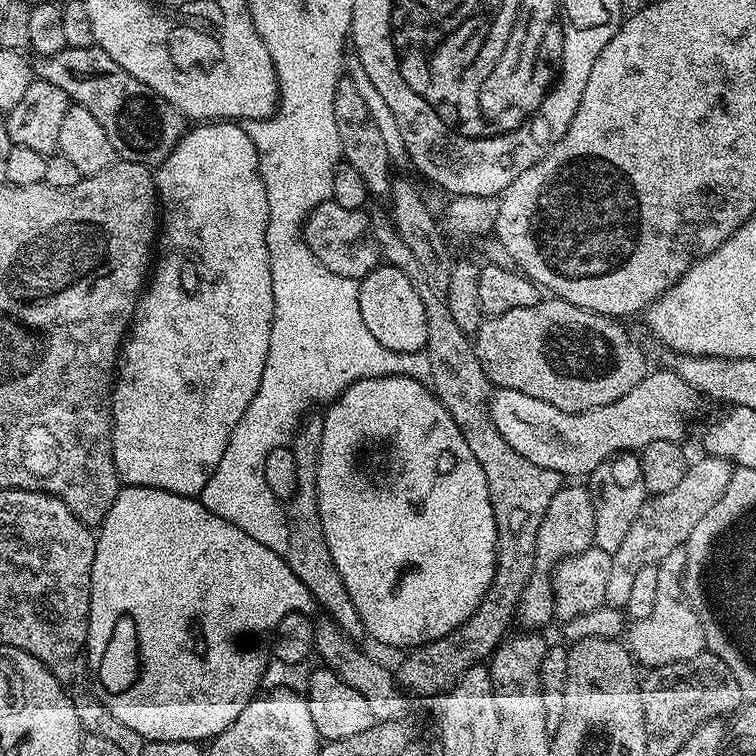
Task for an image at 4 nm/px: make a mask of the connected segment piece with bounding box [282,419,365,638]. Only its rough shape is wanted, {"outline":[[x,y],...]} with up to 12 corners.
{"outline":[[319,419],[290,441],[298,490],[282,555],[327,619],[365,635],[318,514]]}

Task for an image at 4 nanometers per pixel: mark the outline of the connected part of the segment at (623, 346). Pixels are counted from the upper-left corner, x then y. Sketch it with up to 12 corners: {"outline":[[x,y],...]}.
{"outline":[[559,298],[485,318],[496,388],[563,412],[650,371],[619,319]]}

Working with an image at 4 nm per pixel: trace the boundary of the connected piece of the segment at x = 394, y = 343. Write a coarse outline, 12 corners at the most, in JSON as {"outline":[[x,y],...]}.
{"outline":[[391,264],[359,281],[370,334],[395,352],[422,352],[426,310]]}

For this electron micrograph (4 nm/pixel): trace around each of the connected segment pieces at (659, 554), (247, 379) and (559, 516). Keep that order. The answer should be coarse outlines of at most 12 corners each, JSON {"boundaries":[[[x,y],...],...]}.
{"boundaries":[[[701,455],[651,497],[612,553],[606,601],[634,577],[684,548],[730,486],[733,465]],[[236,122],[155,169],[118,357],[120,483],[199,497],[270,350],[268,203]],[[587,487],[558,490],[538,526],[519,627],[553,623],[553,573],[594,545]]]}

